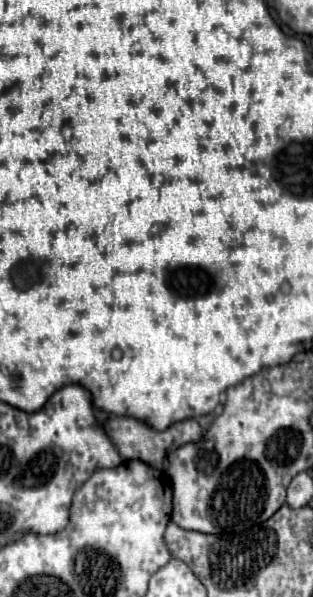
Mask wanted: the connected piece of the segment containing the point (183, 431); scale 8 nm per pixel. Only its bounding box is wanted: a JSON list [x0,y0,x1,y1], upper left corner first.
[104,416,204,470]

